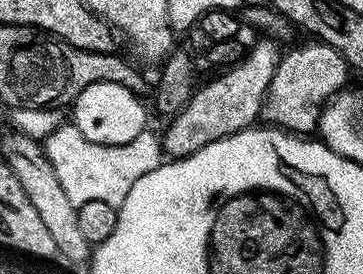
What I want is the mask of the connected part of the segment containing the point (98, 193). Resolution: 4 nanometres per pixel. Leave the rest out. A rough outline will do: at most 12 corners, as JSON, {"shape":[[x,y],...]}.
{"shape":[[71,123],[43,138],[76,206],[119,206],[165,164],[159,132],[90,143]]}

